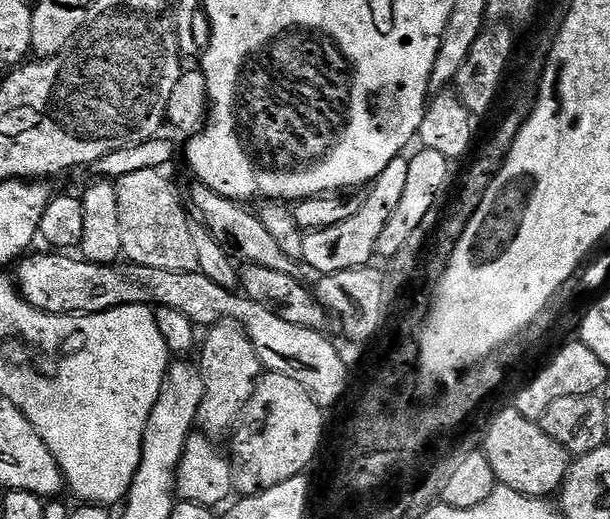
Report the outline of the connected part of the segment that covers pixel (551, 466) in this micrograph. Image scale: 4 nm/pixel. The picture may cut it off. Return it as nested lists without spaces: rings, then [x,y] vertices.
[[[517,407],[506,408],[490,424],[486,432],[484,451],[494,471],[498,484],[508,486],[525,496],[550,498],[561,489],[570,472],[572,457],[548,434],[544,434],[541,423],[524,418]]]

